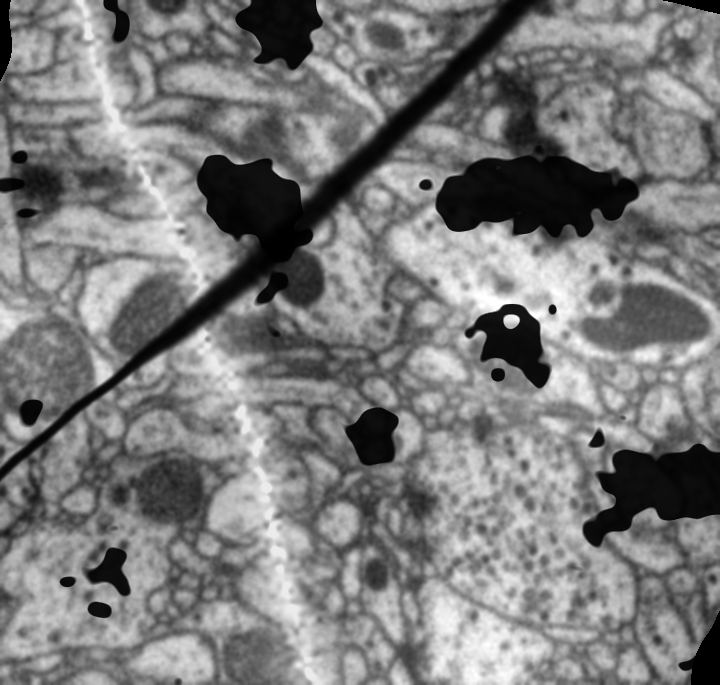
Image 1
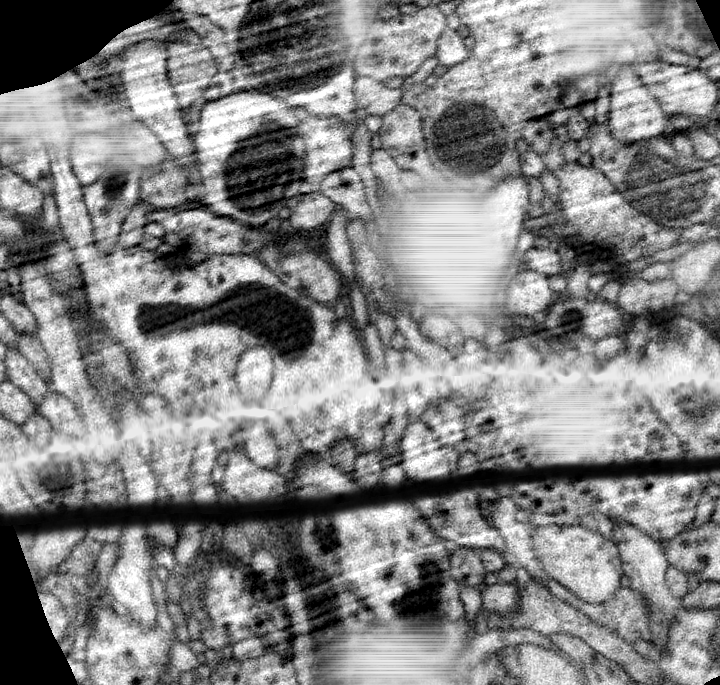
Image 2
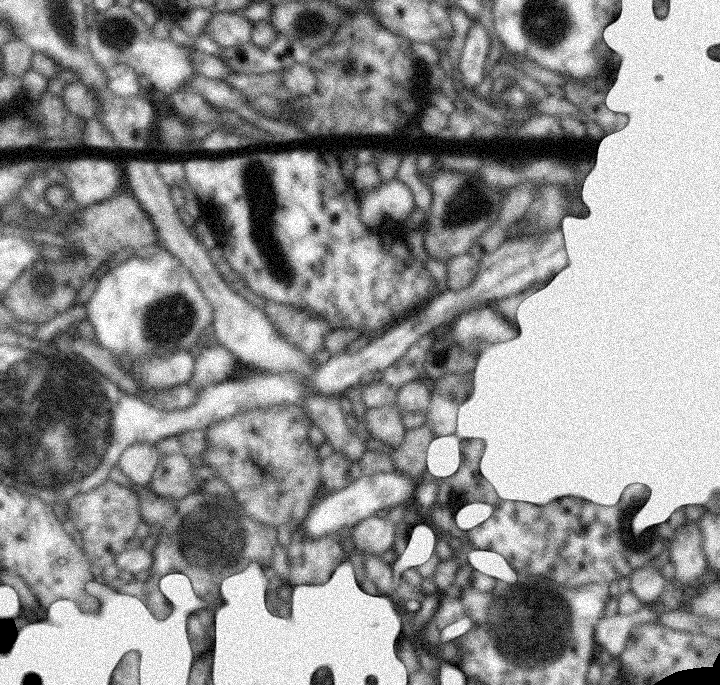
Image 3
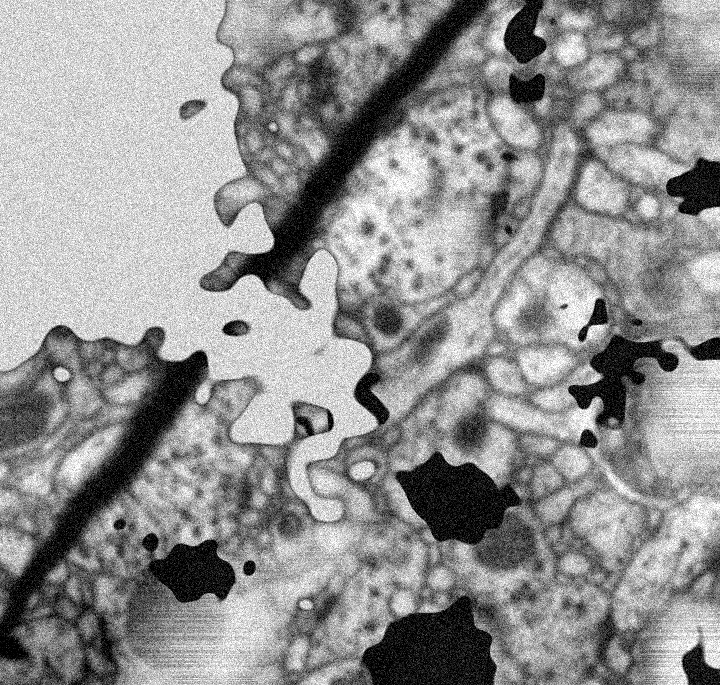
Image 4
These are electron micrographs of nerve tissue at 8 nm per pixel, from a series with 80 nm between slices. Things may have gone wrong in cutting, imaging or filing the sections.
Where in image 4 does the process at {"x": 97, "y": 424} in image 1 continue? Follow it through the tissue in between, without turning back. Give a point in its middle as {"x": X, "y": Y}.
{"x": 573, "y": 463}

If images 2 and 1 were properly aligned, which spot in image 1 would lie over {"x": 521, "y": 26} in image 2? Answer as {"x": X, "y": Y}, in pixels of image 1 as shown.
{"x": 76, "y": 570}

